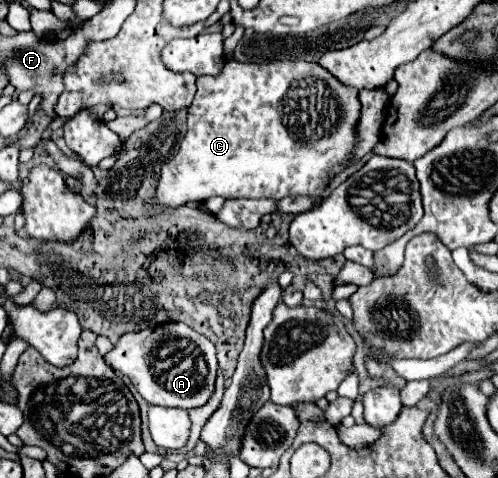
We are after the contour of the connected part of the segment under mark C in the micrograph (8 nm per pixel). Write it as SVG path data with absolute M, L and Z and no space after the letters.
M228 60L220 76L200 76L198 78L198 92L194 96L194 102L188 108L188 132L186 138L180 144L178 154L168 160L162 168L158 188L152 196L150 202L144 206L144 214L152 216L164 210L176 210L188 202L206 202L212 196L222 196L222 198L286 198L292 194L312 194L316 202L322 198L322 194L328 188L328 182L346 168L344 160L354 148L354 128L360 118L360 100L358 92L352 88L346 88L340 84L330 72L326 72L320 64L314 62L304 62L304 60L274 60L266 64L242 64L236 60Z

